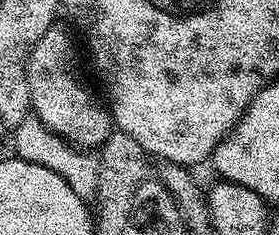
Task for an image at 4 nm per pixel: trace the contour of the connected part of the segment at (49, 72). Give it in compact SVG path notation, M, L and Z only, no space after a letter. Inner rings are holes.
M54 23L44 38L36 42L26 59L26 81L32 112L55 135L81 150L97 149L109 138L112 131L109 111L103 105L101 108L97 98L82 85L74 65L74 40L61 28L61 23Z

